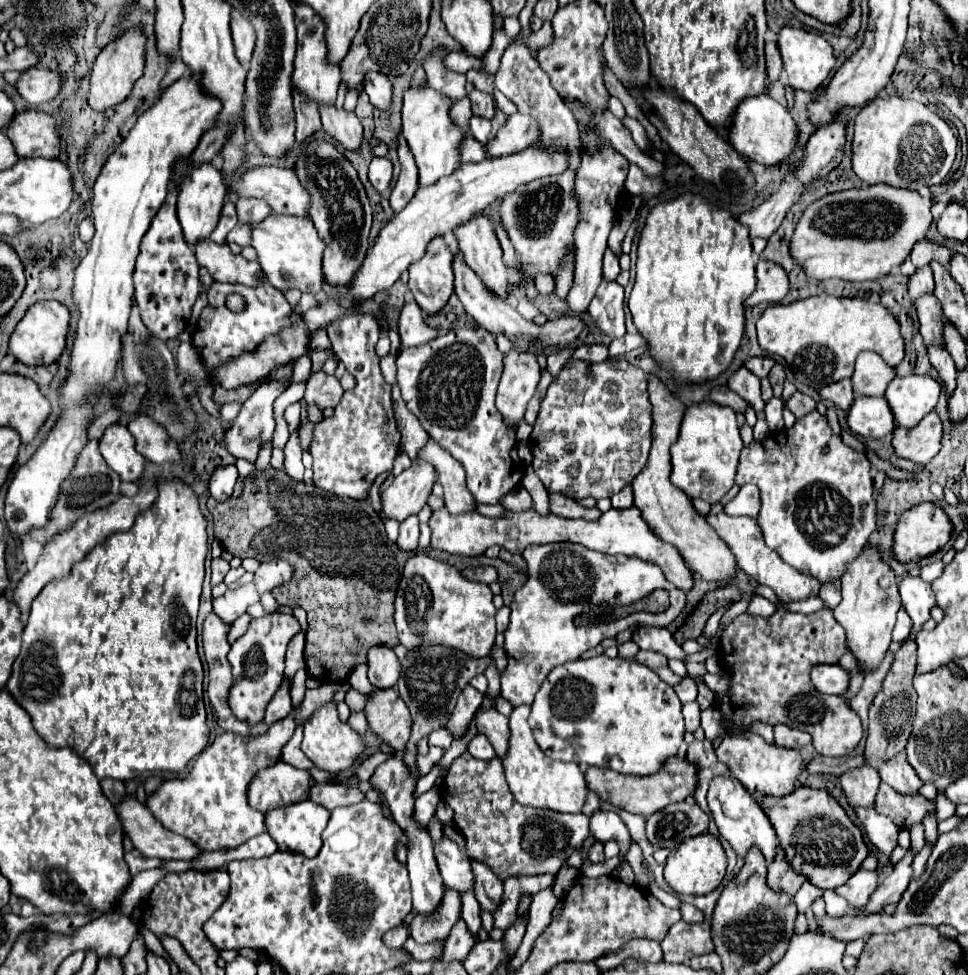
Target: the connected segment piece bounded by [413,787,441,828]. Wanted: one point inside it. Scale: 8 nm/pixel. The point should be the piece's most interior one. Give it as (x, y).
(425, 806)

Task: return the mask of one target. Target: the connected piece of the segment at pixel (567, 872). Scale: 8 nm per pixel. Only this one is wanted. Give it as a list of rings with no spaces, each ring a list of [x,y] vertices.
[[[563,865],[563,869],[557,873],[552,887],[553,893],[557,898],[560,898],[559,896],[562,896],[572,886],[575,881],[575,875],[577,875],[577,871],[573,867]]]

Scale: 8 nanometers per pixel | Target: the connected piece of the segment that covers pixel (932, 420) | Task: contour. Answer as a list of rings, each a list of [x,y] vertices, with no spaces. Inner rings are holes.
[[[931,411],[915,429],[897,427],[893,431],[891,445],[897,457],[925,465],[939,453],[941,435],[943,435],[941,421],[935,415],[935,411]]]

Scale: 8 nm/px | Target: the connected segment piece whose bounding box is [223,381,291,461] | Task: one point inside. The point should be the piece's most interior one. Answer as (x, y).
(254, 425)

